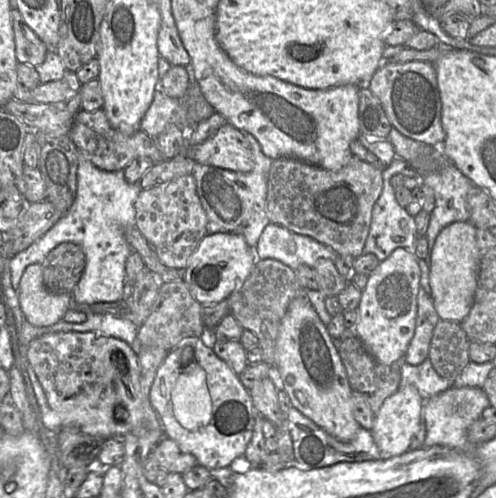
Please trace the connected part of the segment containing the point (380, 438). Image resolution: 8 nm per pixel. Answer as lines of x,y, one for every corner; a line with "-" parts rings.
413,385
398,389
385,399
374,416
374,423
370,430
379,449
380,459
389,459
409,451
412,437
417,433
422,421
424,402
417,388

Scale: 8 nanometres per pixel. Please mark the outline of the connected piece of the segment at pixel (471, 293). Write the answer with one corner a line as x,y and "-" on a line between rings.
470,221
454,222
438,234
429,257
429,284
434,308
441,320
461,323
474,302
480,267
477,228

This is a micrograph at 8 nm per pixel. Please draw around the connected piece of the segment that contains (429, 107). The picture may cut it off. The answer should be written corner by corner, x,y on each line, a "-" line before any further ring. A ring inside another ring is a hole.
386,63
373,74
368,89
379,99
390,123
402,135
427,145
443,144
445,132
441,123
441,99
433,63

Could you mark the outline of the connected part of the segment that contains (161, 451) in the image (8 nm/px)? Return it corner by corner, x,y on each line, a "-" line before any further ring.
163,437
153,448
150,455
155,458
159,467
178,474
199,465
192,454
183,451
176,442
168,437

